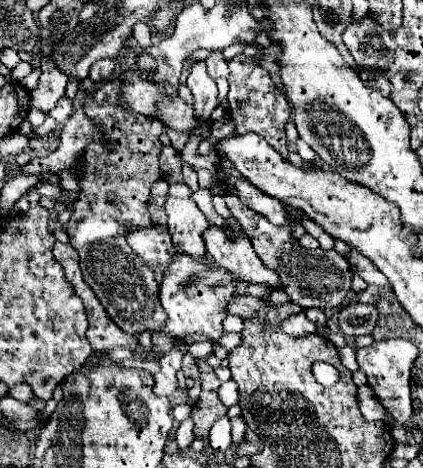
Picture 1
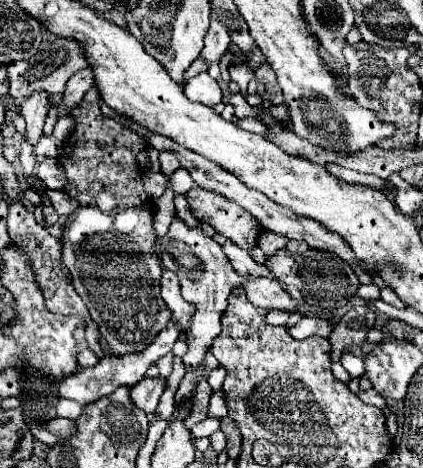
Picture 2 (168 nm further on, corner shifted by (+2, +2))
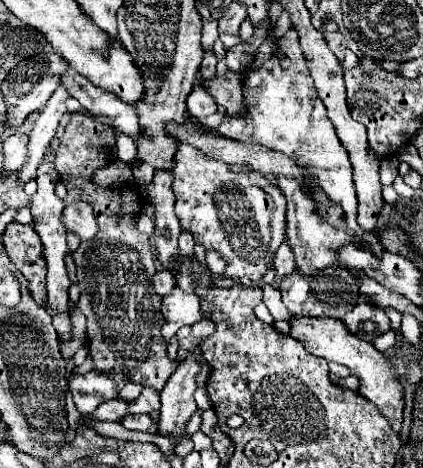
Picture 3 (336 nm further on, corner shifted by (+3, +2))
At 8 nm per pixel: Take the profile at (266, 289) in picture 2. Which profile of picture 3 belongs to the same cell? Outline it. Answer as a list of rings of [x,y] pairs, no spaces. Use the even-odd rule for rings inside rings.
[[[291,315],[289,325],[291,325],[293,337],[297,341],[301,341],[305,345],[305,349],[309,349],[309,353],[323,357],[327,361],[333,361],[333,363],[347,365],[351,369],[351,375],[357,375],[361,379],[359,393],[363,397],[367,397],[369,401],[373,401],[379,407],[381,415],[391,423],[393,431],[399,433],[401,421],[403,421],[403,387],[397,383],[395,371],[391,369],[391,363],[387,357],[383,357],[369,341],[363,341],[363,339],[355,337],[353,333],[349,333],[341,319],[333,319],[333,317],[315,317],[313,319],[313,317]]]

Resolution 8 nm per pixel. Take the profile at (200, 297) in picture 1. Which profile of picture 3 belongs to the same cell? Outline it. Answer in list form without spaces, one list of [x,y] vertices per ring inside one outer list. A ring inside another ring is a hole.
[[[165,269],[165,271],[157,271],[157,273],[153,275],[153,289],[155,289],[157,295],[165,297],[167,293],[173,291],[173,287],[175,287],[175,277],[173,277],[171,271]]]

